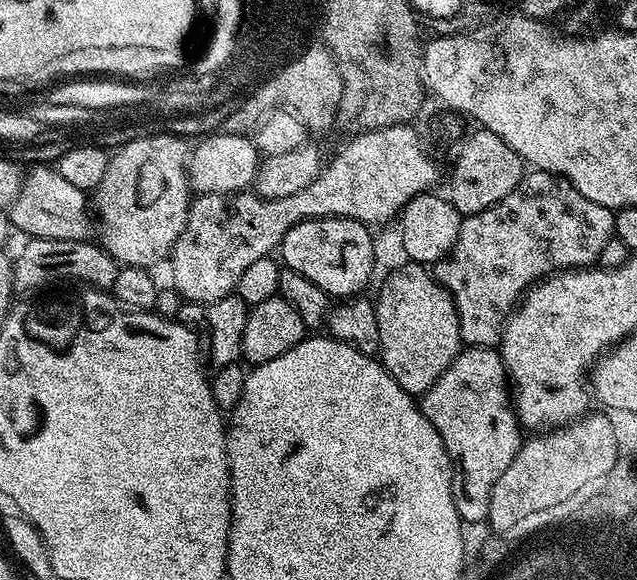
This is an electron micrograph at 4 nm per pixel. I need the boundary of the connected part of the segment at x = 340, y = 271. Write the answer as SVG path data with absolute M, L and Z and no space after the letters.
M336 215L327 219L306 219L285 233L277 251L283 267L301 273L301 277L309 277L313 285L321 285L327 296L355 297L375 271L375 243L371 240L371 231L368 224Z

